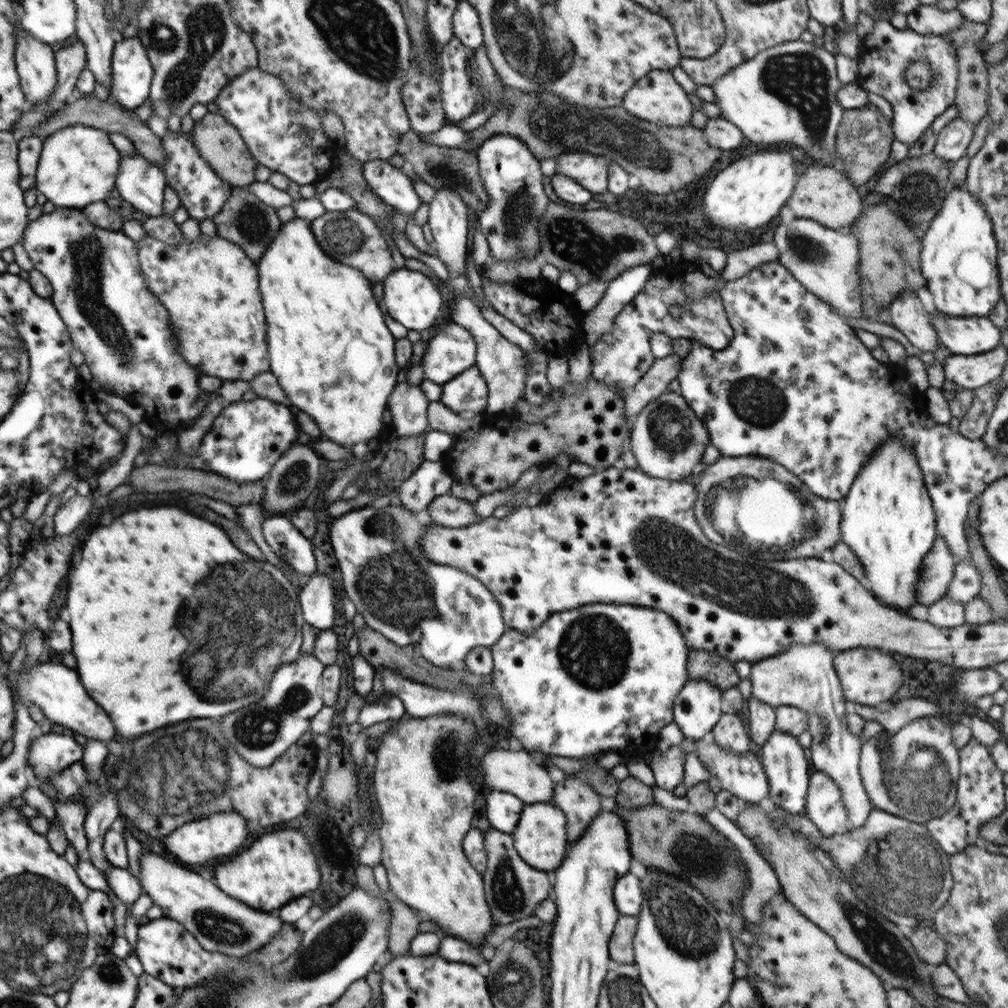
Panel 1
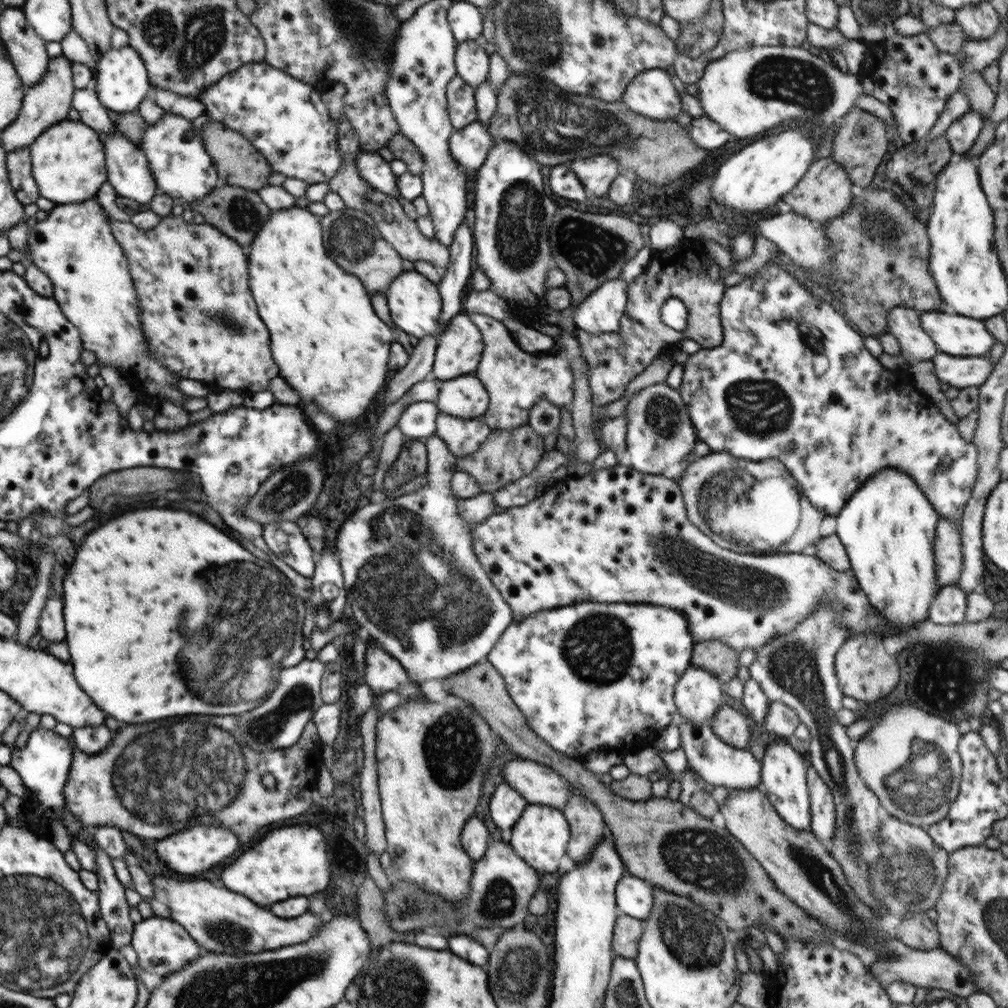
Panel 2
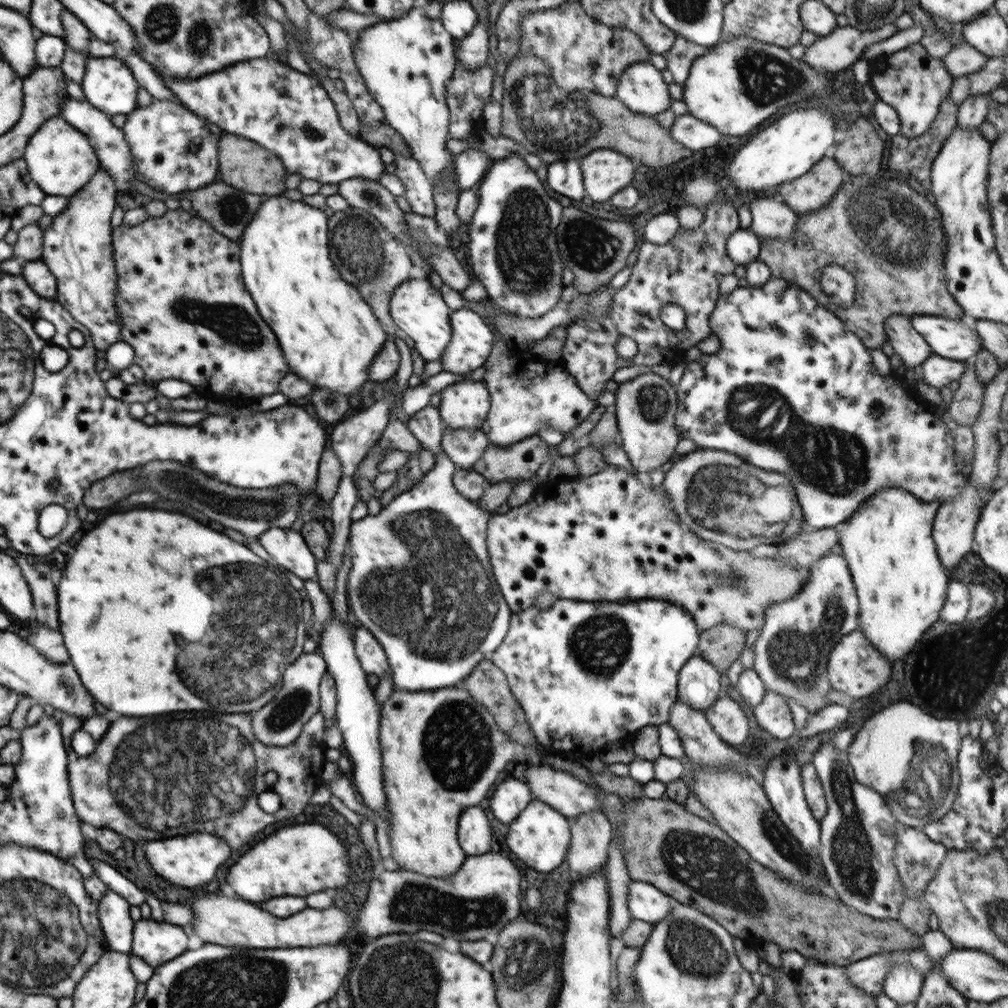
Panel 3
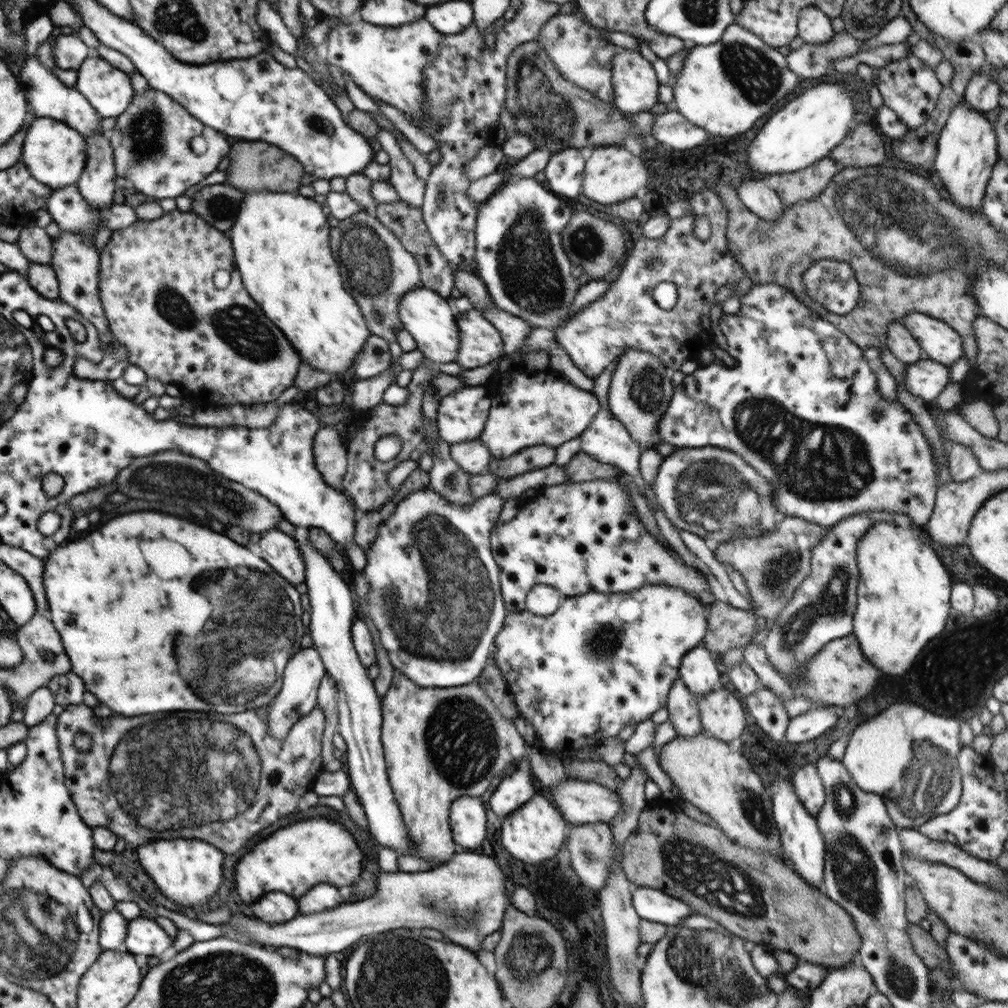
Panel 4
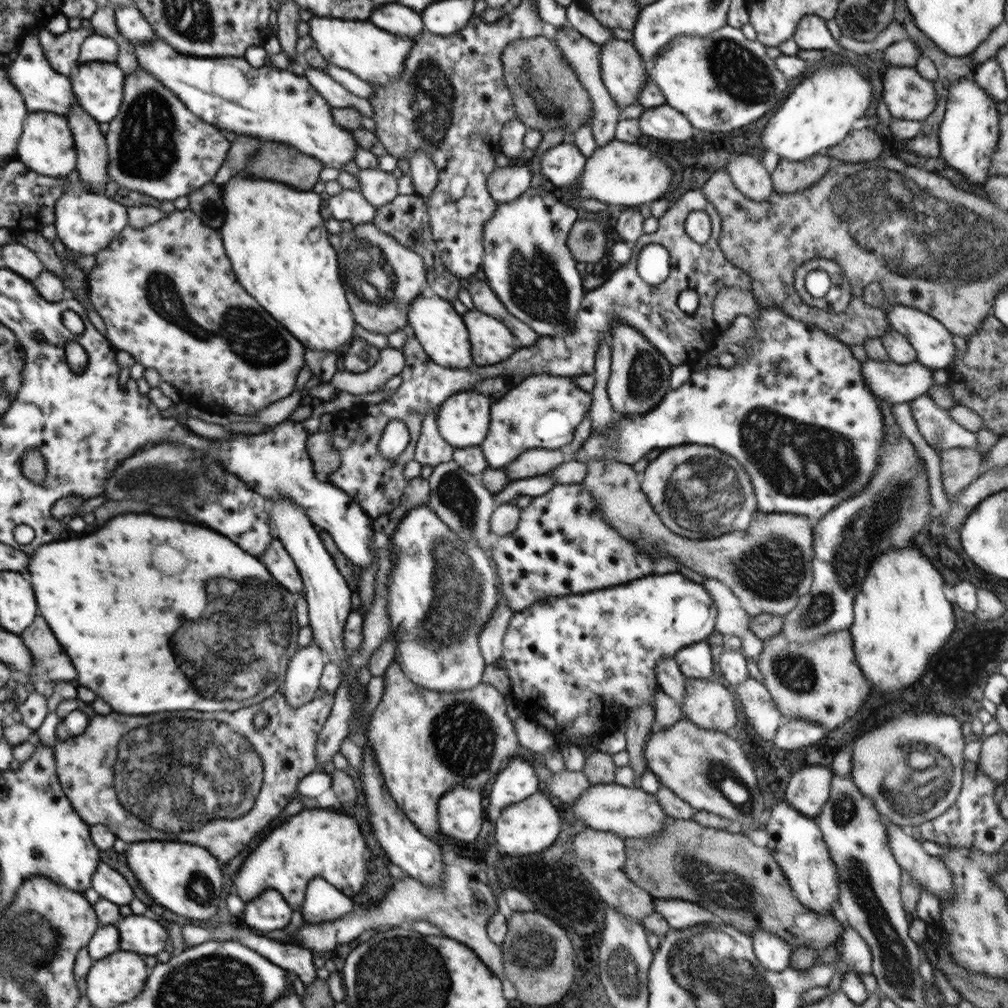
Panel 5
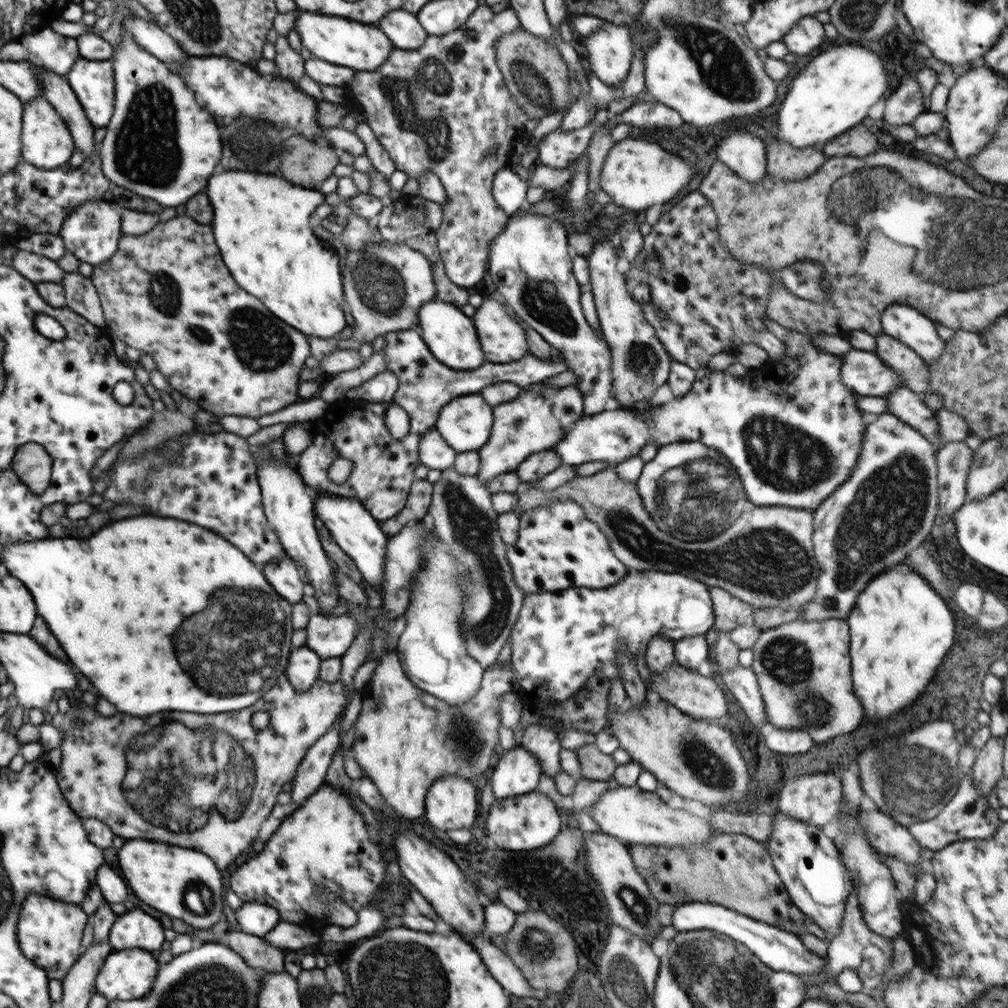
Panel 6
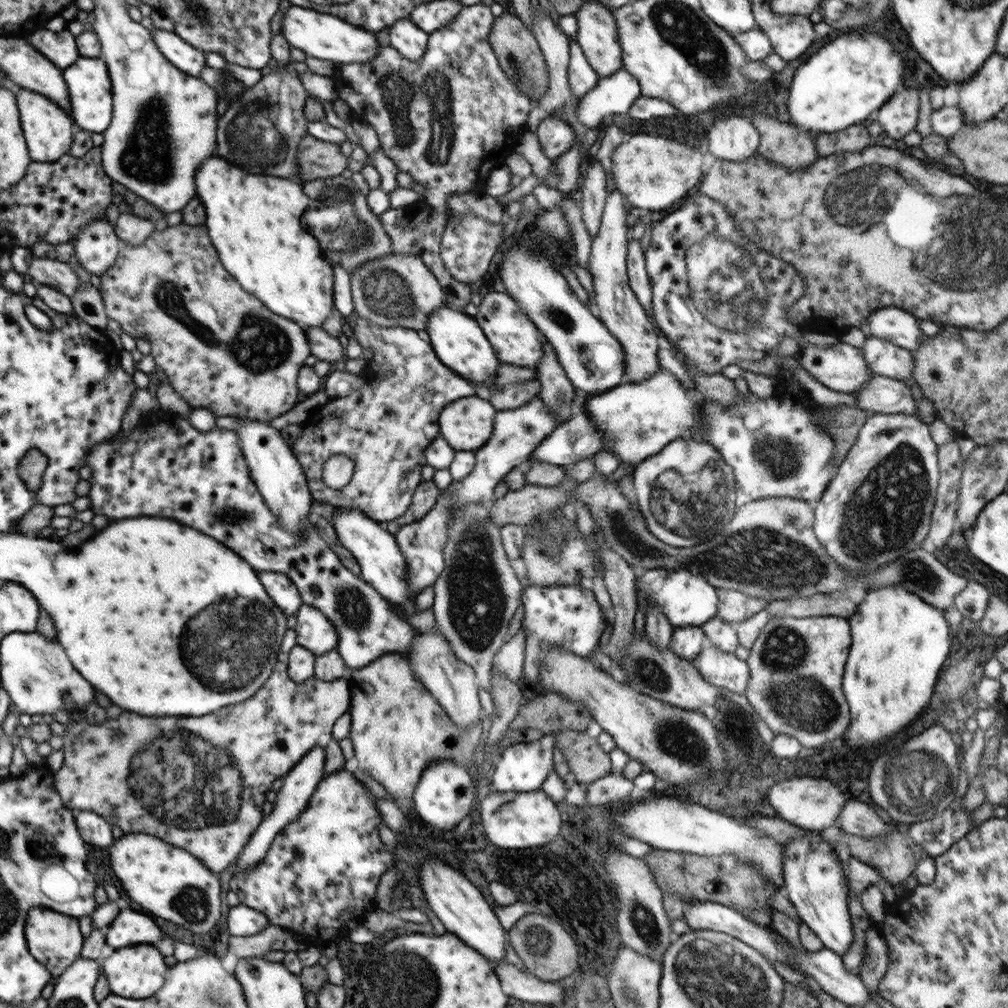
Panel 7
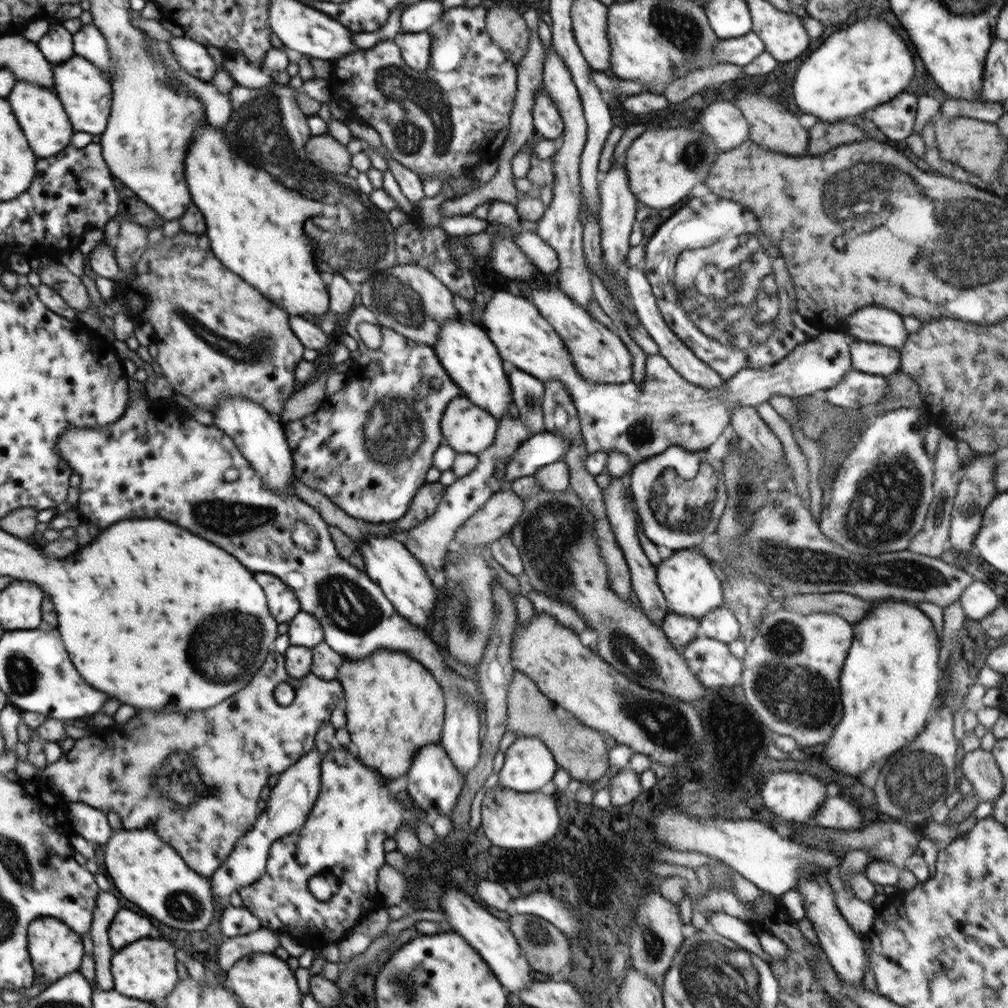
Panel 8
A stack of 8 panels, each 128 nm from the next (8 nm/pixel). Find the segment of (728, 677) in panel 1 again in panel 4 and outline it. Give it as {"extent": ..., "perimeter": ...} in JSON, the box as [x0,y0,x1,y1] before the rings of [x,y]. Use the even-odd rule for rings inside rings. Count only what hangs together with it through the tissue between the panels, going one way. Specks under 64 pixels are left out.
{"extent":[702,601,758,659],"perimeter":[[[716,601],[709,610],[702,645],[717,659],[731,648],[747,648],[758,633],[755,620],[750,611]]]}

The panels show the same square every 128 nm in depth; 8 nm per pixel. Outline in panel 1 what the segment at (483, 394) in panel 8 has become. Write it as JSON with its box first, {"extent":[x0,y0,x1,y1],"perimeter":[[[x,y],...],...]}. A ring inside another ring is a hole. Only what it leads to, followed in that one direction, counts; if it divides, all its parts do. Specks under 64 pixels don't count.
{"extent":[383,267,443,333],"perimeter":[[[408,267],[395,268],[383,280],[383,301],[385,313],[403,324],[407,329],[423,333],[434,326],[443,309],[443,296],[435,281],[424,273]]]}

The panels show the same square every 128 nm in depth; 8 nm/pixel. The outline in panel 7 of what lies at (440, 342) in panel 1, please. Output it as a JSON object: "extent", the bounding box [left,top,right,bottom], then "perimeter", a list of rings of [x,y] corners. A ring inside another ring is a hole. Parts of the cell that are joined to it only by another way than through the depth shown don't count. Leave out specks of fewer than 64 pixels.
{"extent":[476,287,543,369],"perimeter":[[[499,287],[494,292],[487,293],[477,308],[476,322],[490,341],[500,362],[537,369],[543,355],[543,340],[541,340],[543,334],[520,305]]]}

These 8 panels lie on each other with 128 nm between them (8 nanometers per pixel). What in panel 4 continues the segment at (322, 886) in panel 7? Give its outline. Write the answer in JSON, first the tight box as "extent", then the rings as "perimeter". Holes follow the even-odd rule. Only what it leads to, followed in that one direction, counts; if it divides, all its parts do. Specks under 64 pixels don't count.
{"extent":[234,818,362,904],"perimeter":[[[324,818],[304,820],[286,826],[244,854],[234,876],[236,890],[246,904],[256,902],[266,892],[283,892],[298,900],[316,884],[350,886],[360,878],[362,851],[352,834],[337,821]]]}

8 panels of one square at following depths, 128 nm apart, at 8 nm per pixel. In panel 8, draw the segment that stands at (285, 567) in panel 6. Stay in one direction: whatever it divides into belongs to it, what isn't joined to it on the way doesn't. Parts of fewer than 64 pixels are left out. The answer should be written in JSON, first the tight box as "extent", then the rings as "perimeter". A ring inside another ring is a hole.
{"extent":[260,573,301,623],"perimeter":[[[260,573],[260,582],[264,582],[263,592],[272,616],[278,623],[289,623],[301,611],[294,592],[273,574]]]}

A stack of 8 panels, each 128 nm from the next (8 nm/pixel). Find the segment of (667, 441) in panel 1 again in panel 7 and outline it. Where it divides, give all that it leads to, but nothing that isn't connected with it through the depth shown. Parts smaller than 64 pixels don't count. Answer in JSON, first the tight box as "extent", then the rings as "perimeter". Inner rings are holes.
{"extent":[588,189,660,382],"perimeter":[[[614,189],[607,196],[605,209],[601,218],[601,225],[596,233],[596,236],[591,242],[590,264],[588,264],[589,272],[593,278],[594,300],[596,301],[595,313],[602,321],[602,324],[608,329],[610,334],[613,334],[618,342],[622,345],[625,352],[625,382],[644,382],[648,377],[656,374],[659,369],[658,349],[660,340],[653,322],[649,319],[647,312],[644,310],[634,291],[629,285],[629,276],[627,275],[627,252],[628,252],[628,234],[626,224],[626,209],[624,204],[626,200],[624,195]]]}

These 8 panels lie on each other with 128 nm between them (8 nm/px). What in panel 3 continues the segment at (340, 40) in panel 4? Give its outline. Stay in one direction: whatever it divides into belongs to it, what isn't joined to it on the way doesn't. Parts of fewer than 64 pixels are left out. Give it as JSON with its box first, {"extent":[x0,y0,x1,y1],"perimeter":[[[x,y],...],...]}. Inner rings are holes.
{"extent":[351,1,462,196],"perimeter":[[[436,1],[421,2],[416,8],[414,8],[413,10],[410,10],[408,14],[404,15],[402,18],[398,20],[392,20],[390,22],[381,21],[380,23],[377,23],[375,25],[366,27],[364,30],[358,30],[356,32],[353,31],[351,32],[353,33],[352,46],[354,46],[354,58],[355,58],[356,64],[359,66],[359,71],[361,72],[361,75],[364,77],[364,82],[365,82],[365,85],[367,86],[367,89],[369,90],[369,93],[377,100],[378,106],[382,108],[382,112],[384,112],[386,121],[388,121],[387,124],[390,125],[394,130],[397,130],[402,135],[402,138],[405,140],[405,143],[411,149],[411,156],[414,157],[420,163],[421,169],[424,171],[424,174],[431,181],[431,185],[433,186],[433,193],[434,193],[434,186],[435,186],[436,180],[447,180],[447,182],[453,182],[453,184],[458,184],[457,192],[459,196],[459,193],[462,191],[462,188],[460,188],[459,182],[457,181],[457,176],[455,171],[455,160],[453,159],[453,154],[447,149],[447,146],[446,146],[446,141],[447,139],[449,139],[449,125],[450,125],[450,112],[448,112],[448,106],[446,106],[447,82],[449,81],[449,78],[451,78],[451,76],[453,75],[453,72],[455,71],[455,64],[457,64],[457,58],[454,57],[454,46],[452,46],[452,42],[454,39],[444,28],[444,25],[442,24],[442,22],[440,22],[440,13],[442,13],[442,6],[443,5],[440,4],[440,2],[436,2]]]}

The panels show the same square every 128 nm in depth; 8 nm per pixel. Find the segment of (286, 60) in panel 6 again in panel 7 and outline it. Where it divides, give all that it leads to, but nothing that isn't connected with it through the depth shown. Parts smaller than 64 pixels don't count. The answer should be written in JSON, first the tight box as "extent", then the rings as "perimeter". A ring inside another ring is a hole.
{"extent":[219,62,391,274],"perimeter":[[[277,62],[276,69],[269,75],[262,76],[239,100],[223,109],[219,125],[220,156],[250,174],[272,174],[300,182],[303,191],[312,198],[309,210],[303,214],[302,221],[306,229],[316,237],[328,261],[334,266],[343,266],[351,274],[363,262],[388,256],[391,241],[385,233],[387,230],[384,229],[382,220],[370,210],[367,195],[356,190],[351,178],[338,175],[312,182],[299,178],[297,152],[300,139],[307,134],[305,124],[308,120],[304,113],[307,97],[308,92],[296,68],[290,62]],[[238,108],[242,112],[238,112]],[[250,126],[261,129],[259,138],[252,138]],[[240,136],[246,142],[238,142]]]}

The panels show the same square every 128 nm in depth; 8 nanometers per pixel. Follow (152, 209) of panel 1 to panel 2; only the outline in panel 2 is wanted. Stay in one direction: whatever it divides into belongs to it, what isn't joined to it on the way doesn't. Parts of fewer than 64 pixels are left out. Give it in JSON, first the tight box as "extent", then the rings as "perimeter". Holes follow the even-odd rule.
{"extent":[100,132,157,204],"perimeter":[[[121,132],[100,134],[105,144],[108,181],[117,194],[140,204],[150,204],[157,184],[145,152]]]}

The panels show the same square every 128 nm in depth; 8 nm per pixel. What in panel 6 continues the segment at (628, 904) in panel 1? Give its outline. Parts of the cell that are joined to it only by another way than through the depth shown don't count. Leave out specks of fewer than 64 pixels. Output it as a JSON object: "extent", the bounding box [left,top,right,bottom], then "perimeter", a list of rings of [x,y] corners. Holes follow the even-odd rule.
{"extent":[671,902,838,984],"perimeter":[[[706,902],[676,904],[673,908],[671,924],[677,932],[709,929],[728,935],[733,940],[744,944],[752,954],[755,954],[771,970],[788,972],[798,976],[802,976],[802,974],[816,974],[816,976],[822,976],[825,982],[837,984],[838,976],[826,975],[828,958],[824,959],[810,953],[801,942],[799,934],[780,930],[775,926],[750,918],[720,904]]]}

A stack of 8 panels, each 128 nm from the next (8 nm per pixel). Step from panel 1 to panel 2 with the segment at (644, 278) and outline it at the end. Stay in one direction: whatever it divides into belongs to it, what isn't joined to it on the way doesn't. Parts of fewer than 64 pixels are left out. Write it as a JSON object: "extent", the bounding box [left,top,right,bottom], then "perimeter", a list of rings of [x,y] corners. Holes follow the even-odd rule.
{"extent":[572,278,628,335],"perimeter":[[[621,278],[608,280],[596,288],[588,298],[584,298],[578,306],[572,307],[574,311],[572,318],[574,318],[574,324],[576,324],[577,328],[592,335],[618,331],[627,305],[628,285]]]}

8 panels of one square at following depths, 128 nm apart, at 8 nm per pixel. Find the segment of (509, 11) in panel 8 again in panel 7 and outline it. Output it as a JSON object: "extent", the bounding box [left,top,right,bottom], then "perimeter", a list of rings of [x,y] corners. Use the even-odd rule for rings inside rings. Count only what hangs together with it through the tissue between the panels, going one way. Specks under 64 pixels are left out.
{"extent":[489,11,549,106],"perimeter":[[[512,11],[494,18],[489,42],[504,74],[519,86],[521,92],[531,100],[532,106],[537,106],[548,92],[549,74],[546,59],[542,56],[533,32]]]}

